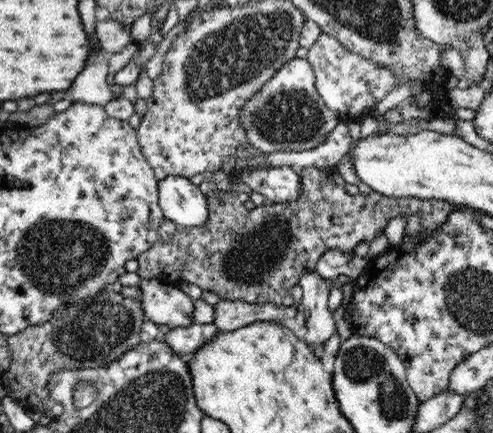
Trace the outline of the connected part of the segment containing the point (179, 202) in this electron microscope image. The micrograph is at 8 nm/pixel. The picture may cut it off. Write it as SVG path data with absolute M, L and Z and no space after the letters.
M167 176L159 180L158 204L163 210L163 218L171 220L182 227L197 227L208 220L207 200L197 185L183 176Z

